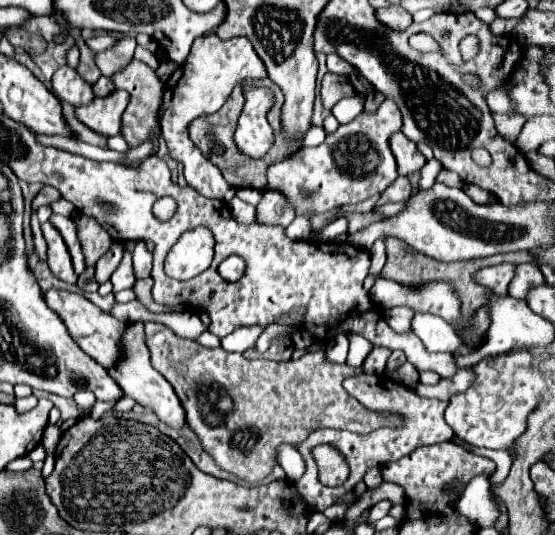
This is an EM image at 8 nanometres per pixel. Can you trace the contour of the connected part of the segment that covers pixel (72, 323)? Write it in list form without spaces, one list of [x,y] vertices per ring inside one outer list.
[[[50,288],[44,294],[44,300],[62,318],[70,336],[76,340],[76,344],[86,354],[90,354],[104,368],[112,368],[112,364],[116,364],[116,360],[120,356],[120,332],[124,330],[124,324],[120,320],[112,318],[108,312],[102,312],[98,306],[94,306],[90,300],[86,300],[82,294],[76,294],[76,292],[70,292],[70,290]]]

